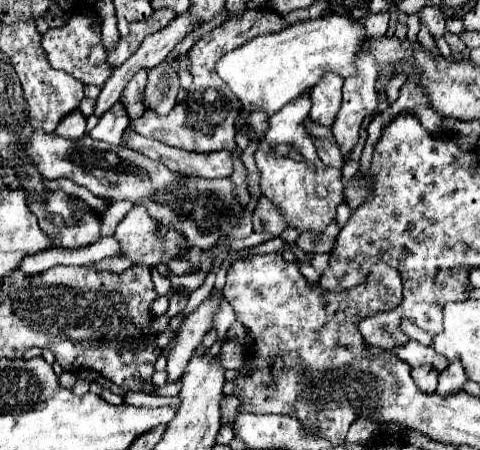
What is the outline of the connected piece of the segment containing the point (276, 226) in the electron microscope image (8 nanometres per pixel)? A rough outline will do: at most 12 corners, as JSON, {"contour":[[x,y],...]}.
{"contour":[[265,196],[253,212],[257,232],[279,236],[287,228],[281,212]]}

